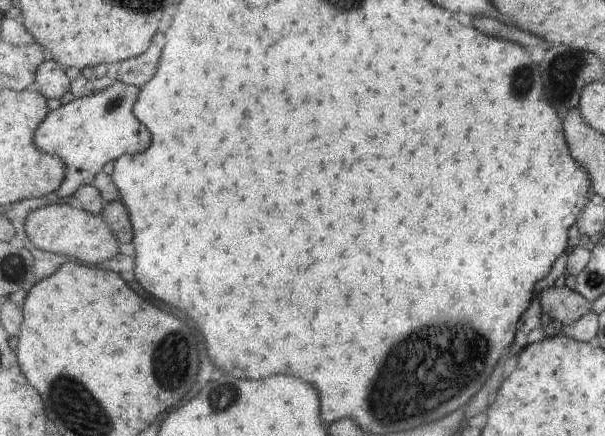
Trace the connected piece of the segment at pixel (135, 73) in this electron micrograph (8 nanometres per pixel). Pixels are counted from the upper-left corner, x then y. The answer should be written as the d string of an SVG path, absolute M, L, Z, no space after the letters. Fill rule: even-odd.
M152 42L146 54L130 58L120 63L118 80L129 85L137 86L140 89L156 76L160 58L162 58L162 48Z

